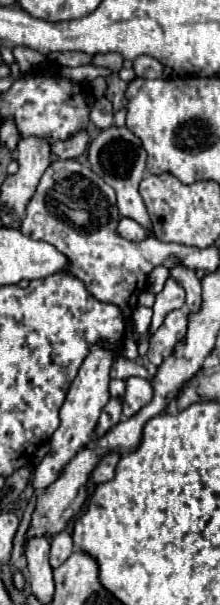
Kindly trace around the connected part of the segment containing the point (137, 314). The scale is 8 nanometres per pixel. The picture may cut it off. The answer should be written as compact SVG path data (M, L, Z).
M141 305L133 311L133 319L135 319L135 327L137 327L139 335L145 335L145 331L147 331L147 327L151 323L151 313L153 313L151 309L141 307Z

